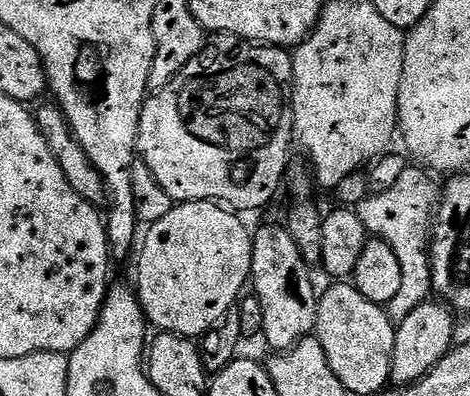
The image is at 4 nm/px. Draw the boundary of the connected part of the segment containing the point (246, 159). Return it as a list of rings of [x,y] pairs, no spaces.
[[[219,33],[210,36],[200,51],[182,67],[175,76],[152,95],[146,96],[145,105],[141,108],[139,131],[137,132],[137,152],[140,160],[151,167],[151,175],[159,179],[159,187],[171,195],[175,203],[183,201],[216,201],[234,210],[261,209],[277,193],[277,188],[283,185],[290,168],[289,144],[294,144],[293,107],[291,104],[291,82],[293,67],[291,57],[284,48],[272,45],[262,45],[252,41],[243,41],[240,37],[232,37],[229,33]]]

